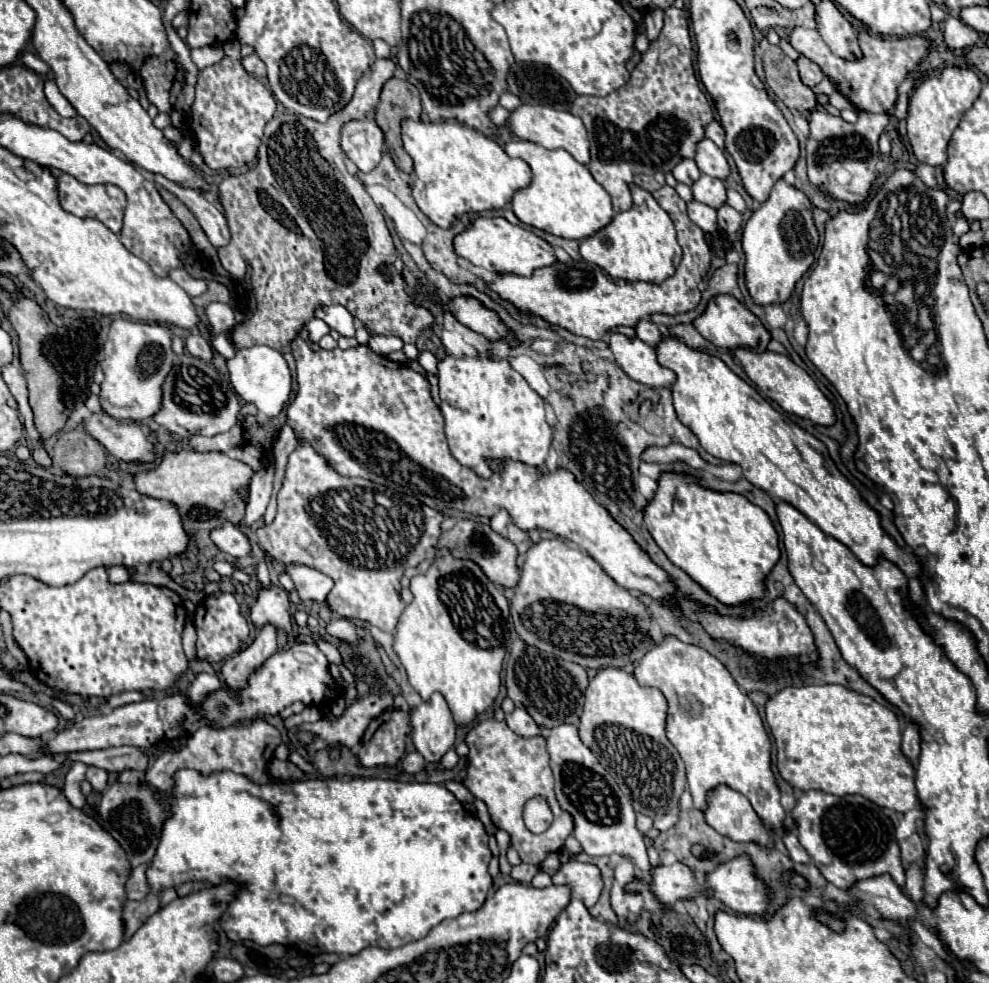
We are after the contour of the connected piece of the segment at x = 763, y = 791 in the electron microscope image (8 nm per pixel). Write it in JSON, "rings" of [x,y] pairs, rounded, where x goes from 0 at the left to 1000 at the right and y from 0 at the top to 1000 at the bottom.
{"rings":[[[672,648],[666,656],[660,656],[658,662],[642,677],[642,689],[650,699],[664,699],[672,707],[672,711],[676,713],[674,750],[683,758],[683,762],[687,764],[691,776],[693,776],[695,799],[697,799],[697,807],[701,811],[701,821],[707,825],[713,825],[717,805],[721,805],[727,799],[735,799],[735,801],[751,807],[757,813],[759,821],[769,831],[771,839],[778,845],[784,845],[792,854],[792,858],[794,858],[794,862],[804,878],[818,878],[818,870],[810,862],[806,849],[800,843],[796,843],[796,829],[788,817],[790,805],[788,805],[788,799],[786,799],[784,788],[780,784],[778,748],[771,740],[767,723],[763,721],[759,711],[747,703],[747,699],[739,691],[737,683],[723,668],[715,666],[715,662],[687,654],[687,650]]]}

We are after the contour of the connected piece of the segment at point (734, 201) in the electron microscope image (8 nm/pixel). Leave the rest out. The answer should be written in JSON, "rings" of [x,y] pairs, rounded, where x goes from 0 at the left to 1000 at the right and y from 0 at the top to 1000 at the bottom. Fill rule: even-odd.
{"rings":[[[735,192],[735,207],[741,211],[741,213],[745,213],[747,217],[751,217],[753,213],[755,213],[755,209],[753,209],[753,204],[751,204],[751,200],[743,194],[743,192]]]}

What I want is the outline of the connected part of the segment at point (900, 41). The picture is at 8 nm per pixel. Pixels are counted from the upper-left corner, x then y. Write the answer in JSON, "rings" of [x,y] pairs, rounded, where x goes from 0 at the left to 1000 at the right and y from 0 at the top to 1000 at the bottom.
{"rings":[[[804,27],[798,44],[814,58],[824,62],[832,74],[844,84],[844,89],[858,99],[871,113],[877,115],[897,115],[903,111],[907,103],[907,91],[909,86],[917,80],[921,72],[927,70],[931,64],[933,56],[939,50],[939,42],[925,36],[925,38],[891,38],[891,36],[881,36],[877,32],[869,34],[869,46],[873,50],[873,60],[867,62],[854,62],[850,58],[842,58],[840,50],[834,46],[828,34],[824,30],[814,30],[814,27]]]}

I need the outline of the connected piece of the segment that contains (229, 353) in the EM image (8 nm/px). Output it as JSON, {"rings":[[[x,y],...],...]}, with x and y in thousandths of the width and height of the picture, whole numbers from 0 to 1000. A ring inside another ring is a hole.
{"rings":[[[223,339],[219,343],[215,343],[215,355],[219,355],[228,365],[234,365],[238,363],[238,355],[232,347],[232,339]]]}

